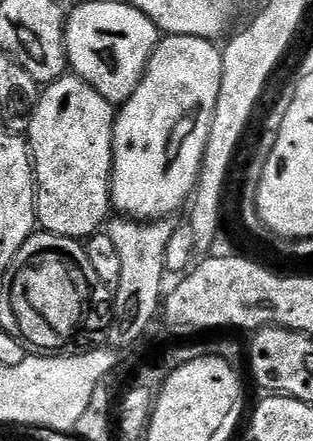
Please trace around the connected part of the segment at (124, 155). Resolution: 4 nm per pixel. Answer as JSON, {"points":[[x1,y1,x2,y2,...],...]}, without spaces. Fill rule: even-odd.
{"points":[[165,36,158,39,157,48,151,54,149,64,145,67,143,78,131,94,127,103,120,105,119,111,115,116,113,126,113,181,109,183,111,193,111,204,117,208,122,217,138,222,152,222,172,217,172,212,177,212,181,207,184,209,190,203,191,197,197,187,197,178,201,174,203,166,203,154,207,150,207,138,211,138,211,126,215,118,215,110,219,102,219,86,221,85,221,53,222,49,214,41,204,40,203,38,191,38,190,36]]}

